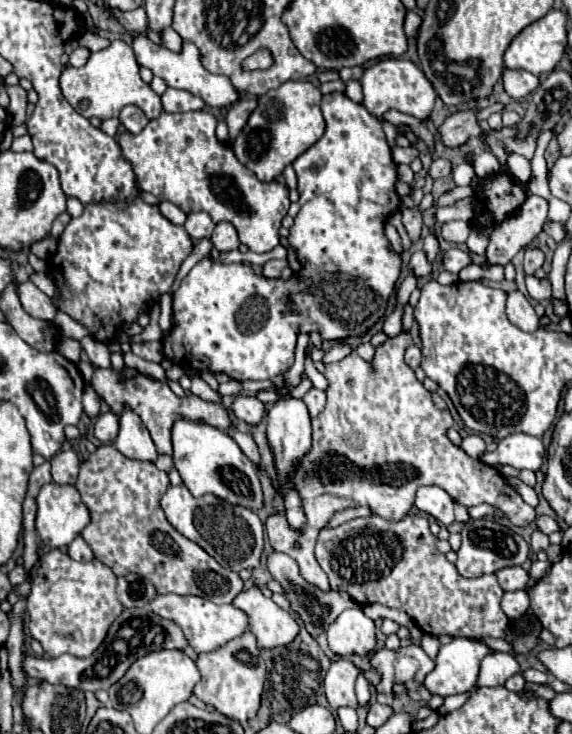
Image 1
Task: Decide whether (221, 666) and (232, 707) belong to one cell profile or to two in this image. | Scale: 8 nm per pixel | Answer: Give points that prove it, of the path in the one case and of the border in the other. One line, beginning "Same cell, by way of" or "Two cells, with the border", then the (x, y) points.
Same cell, by way of (238, 700)

